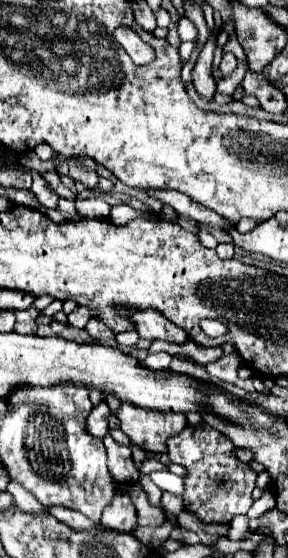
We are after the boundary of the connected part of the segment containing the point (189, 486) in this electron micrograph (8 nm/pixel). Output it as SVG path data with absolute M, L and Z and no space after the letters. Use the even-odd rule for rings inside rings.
M205 424L185 426L183 432L167 440L169 460L181 464L187 470L183 506L185 510L197 514L203 522L231 524L235 516L247 514L253 504L251 492L255 488L257 472L251 470L249 464L239 462L233 450L235 446L225 434Z

